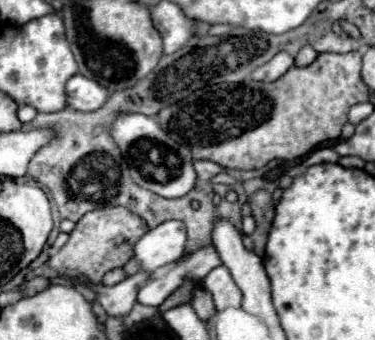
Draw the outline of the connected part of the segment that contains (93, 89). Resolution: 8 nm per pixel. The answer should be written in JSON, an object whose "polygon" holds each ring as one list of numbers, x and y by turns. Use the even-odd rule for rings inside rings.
{"polygon":[[77,73,67,81,67,97,69,105,77,111,97,111,109,99,109,91,95,83,95,79,87,79]]}

